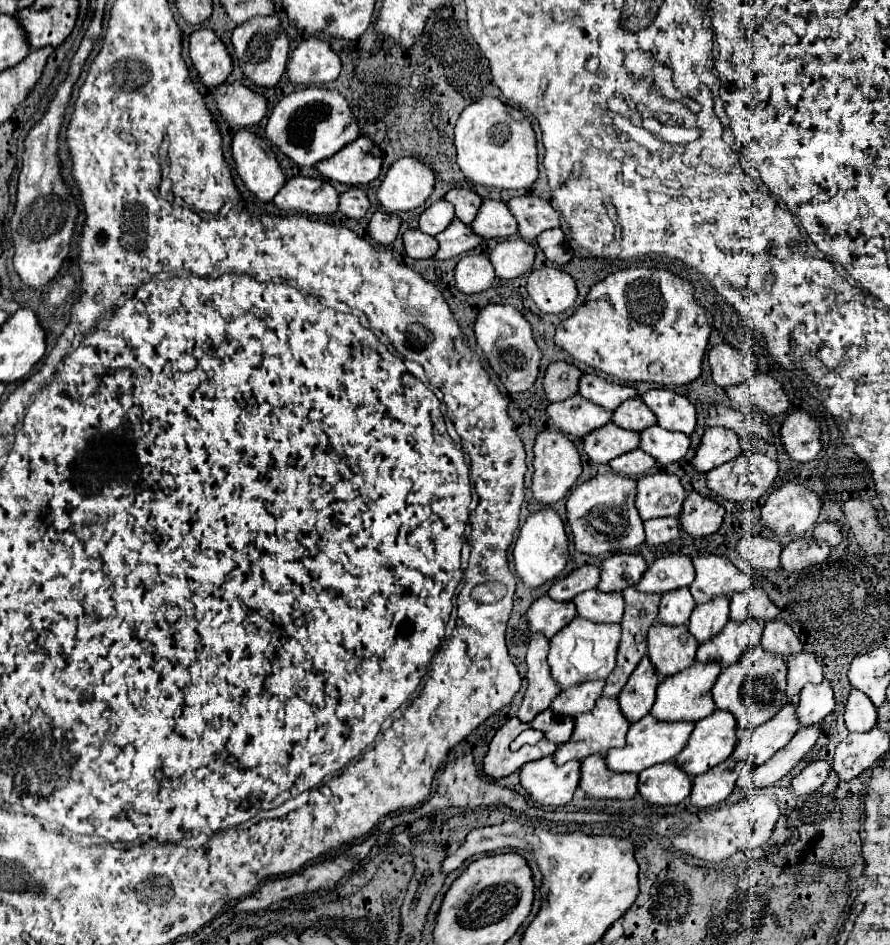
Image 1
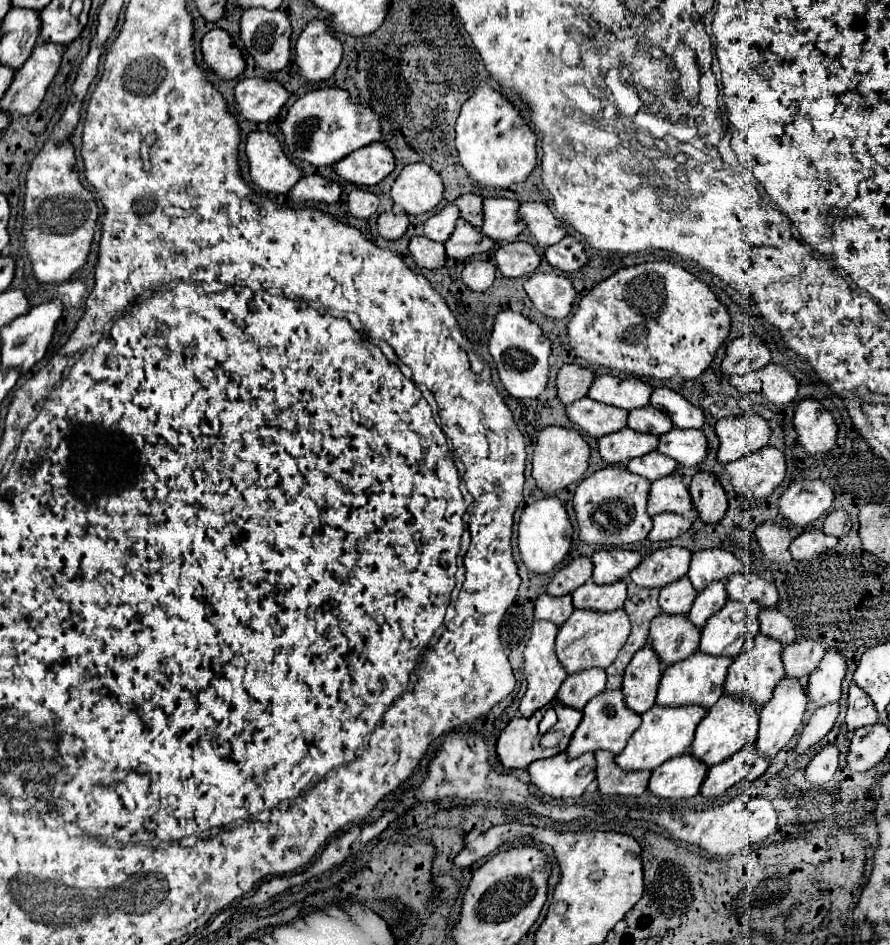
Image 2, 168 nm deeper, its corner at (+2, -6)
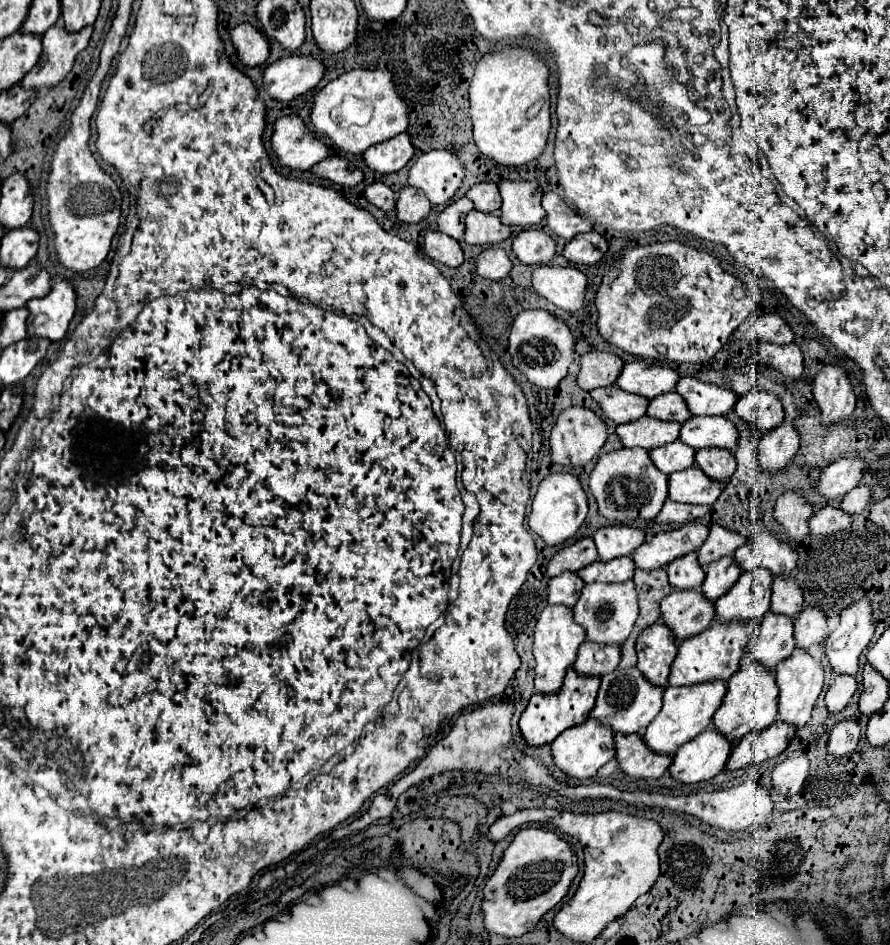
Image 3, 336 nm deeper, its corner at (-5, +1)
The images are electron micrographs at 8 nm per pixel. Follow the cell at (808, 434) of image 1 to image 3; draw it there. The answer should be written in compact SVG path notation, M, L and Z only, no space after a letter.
M823 366L813 382L813 394L821 408L823 426L829 426L855 410L855 392L847 372L839 366Z

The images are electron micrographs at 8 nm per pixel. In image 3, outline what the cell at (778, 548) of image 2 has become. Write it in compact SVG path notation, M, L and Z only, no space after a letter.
M787 490L783 496L779 496L775 504L775 520L787 530L789 538L803 538L809 534L809 518L813 516L815 508L811 502L803 498L801 492Z

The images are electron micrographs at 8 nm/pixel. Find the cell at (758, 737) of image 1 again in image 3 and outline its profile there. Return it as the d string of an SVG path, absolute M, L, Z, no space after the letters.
M795 648L795 652L787 660L777 664L775 676L777 676L777 686L779 686L779 720L787 720L795 724L797 728L805 726L807 720L811 718L811 708L823 690L825 670L821 662L817 662L807 650Z

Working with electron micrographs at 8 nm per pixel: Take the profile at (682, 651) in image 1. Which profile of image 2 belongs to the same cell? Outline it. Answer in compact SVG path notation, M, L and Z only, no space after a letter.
M662 613L652 619L648 641L664 665L674 665L698 651L700 631L696 631L684 615Z

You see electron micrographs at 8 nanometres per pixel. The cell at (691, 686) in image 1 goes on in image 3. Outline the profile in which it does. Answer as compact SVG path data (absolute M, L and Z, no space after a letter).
M741 620L713 622L707 630L679 642L679 654L671 666L669 686L689 686L709 680L729 680L729 676L739 668L739 660L751 640L751 624Z

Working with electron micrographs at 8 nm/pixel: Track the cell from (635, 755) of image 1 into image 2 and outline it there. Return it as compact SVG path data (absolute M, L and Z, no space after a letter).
M654 705L650 711L646 711L642 715L642 723L628 739L628 745L624 747L624 751L620 755L616 755L616 765L622 767L624 771L650 771L672 757L684 755L690 749L694 731L704 715L706 715L706 711L700 711L700 707L668 709L668 707Z

